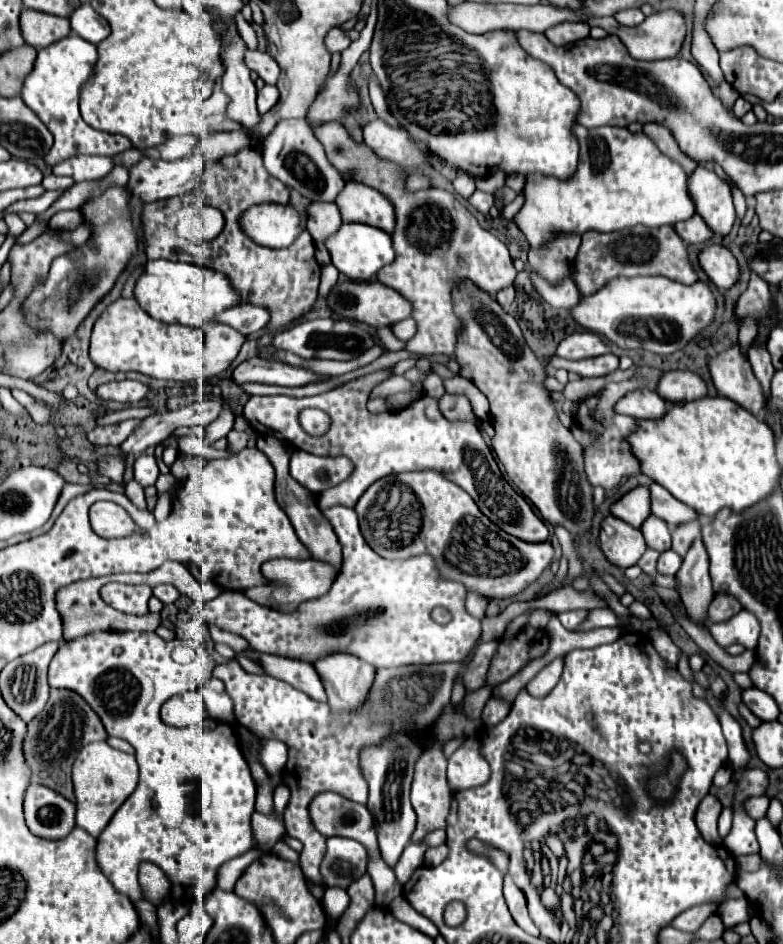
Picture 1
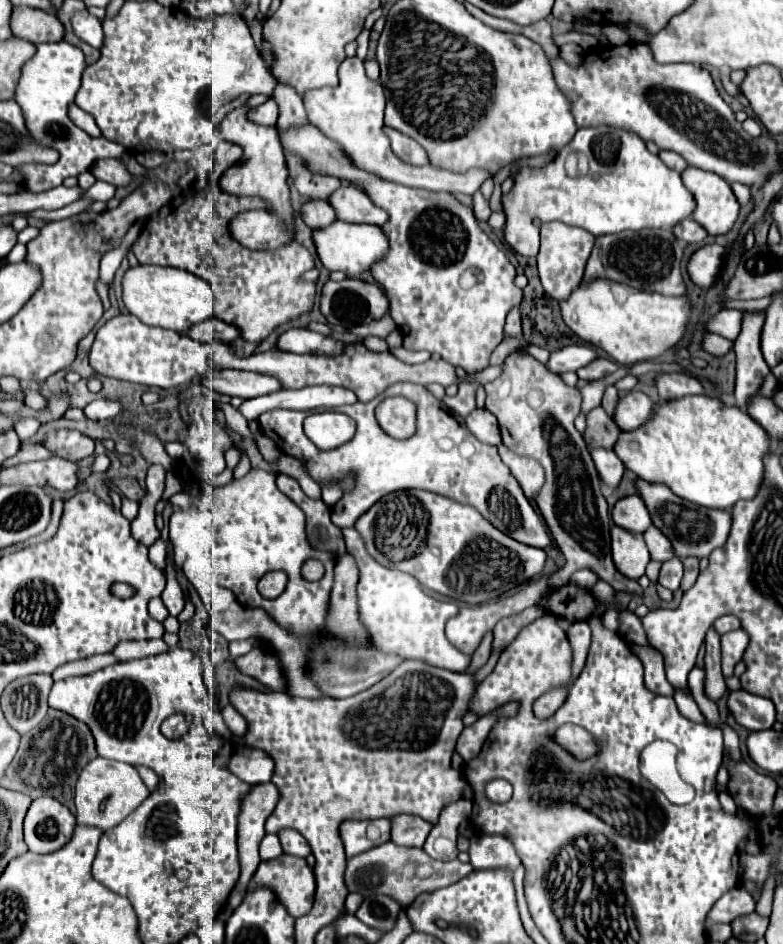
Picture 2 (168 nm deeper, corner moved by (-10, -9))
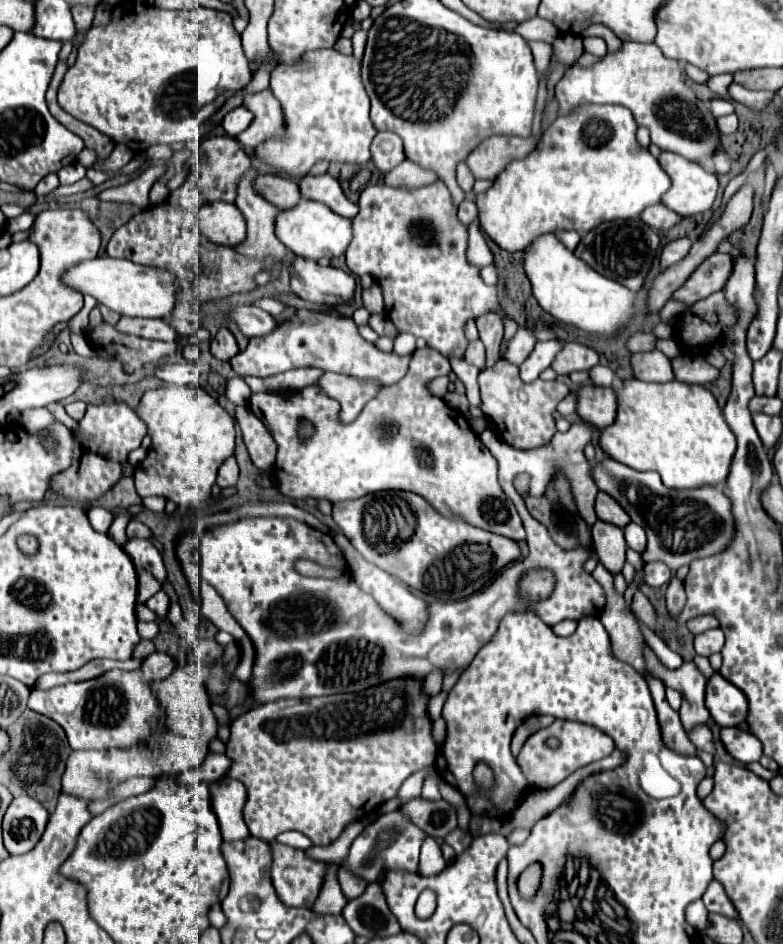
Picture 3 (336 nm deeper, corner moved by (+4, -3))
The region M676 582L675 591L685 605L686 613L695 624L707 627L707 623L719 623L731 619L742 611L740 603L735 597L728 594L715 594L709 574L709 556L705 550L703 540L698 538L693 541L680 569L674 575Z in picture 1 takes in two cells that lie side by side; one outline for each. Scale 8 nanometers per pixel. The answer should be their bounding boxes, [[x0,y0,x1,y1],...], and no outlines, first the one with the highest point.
[[674,539,715,627],[708,594,742,623]]

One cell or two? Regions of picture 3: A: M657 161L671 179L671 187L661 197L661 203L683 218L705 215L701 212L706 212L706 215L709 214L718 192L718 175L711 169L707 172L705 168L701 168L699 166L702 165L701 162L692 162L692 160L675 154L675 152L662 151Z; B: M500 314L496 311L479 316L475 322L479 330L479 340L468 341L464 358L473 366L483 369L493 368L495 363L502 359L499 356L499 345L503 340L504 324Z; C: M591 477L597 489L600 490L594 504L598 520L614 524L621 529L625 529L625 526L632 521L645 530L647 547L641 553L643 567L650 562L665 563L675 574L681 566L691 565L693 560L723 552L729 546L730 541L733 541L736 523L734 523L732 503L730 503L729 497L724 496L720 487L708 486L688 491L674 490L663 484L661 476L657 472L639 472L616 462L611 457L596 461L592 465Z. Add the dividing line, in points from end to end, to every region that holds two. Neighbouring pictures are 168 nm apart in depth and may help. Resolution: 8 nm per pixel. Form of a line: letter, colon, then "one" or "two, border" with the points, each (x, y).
A: one
B: two, border (480, 338), (485, 348), (486, 368)
C: two, border (600, 491), (608, 493), (632, 520)

